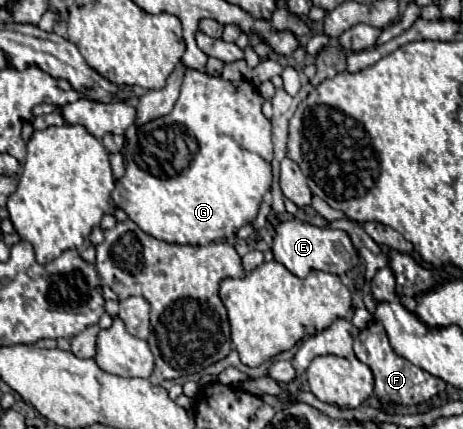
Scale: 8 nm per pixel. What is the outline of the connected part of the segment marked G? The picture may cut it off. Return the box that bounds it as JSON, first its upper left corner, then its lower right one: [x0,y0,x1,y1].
[112,70,272,246]

